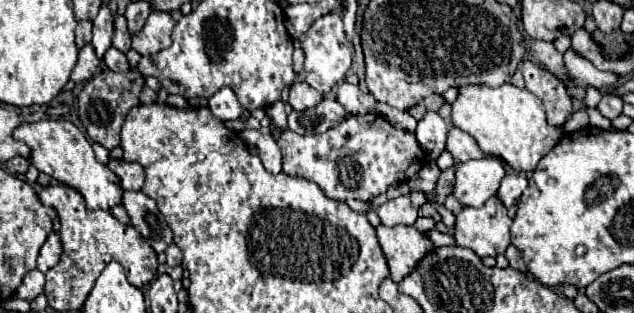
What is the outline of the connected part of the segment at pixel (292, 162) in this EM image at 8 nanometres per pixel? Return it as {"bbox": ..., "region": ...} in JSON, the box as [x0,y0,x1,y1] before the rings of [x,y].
{"bbox":[278,112,428,202],"region":[[[376,112],[352,114],[338,126],[316,136],[300,136],[286,130],[278,138],[278,146],[284,156],[286,174],[314,182],[328,198],[342,202],[350,198],[372,202],[374,196],[384,194],[396,182],[406,182],[428,162],[414,132],[392,126]]]}

